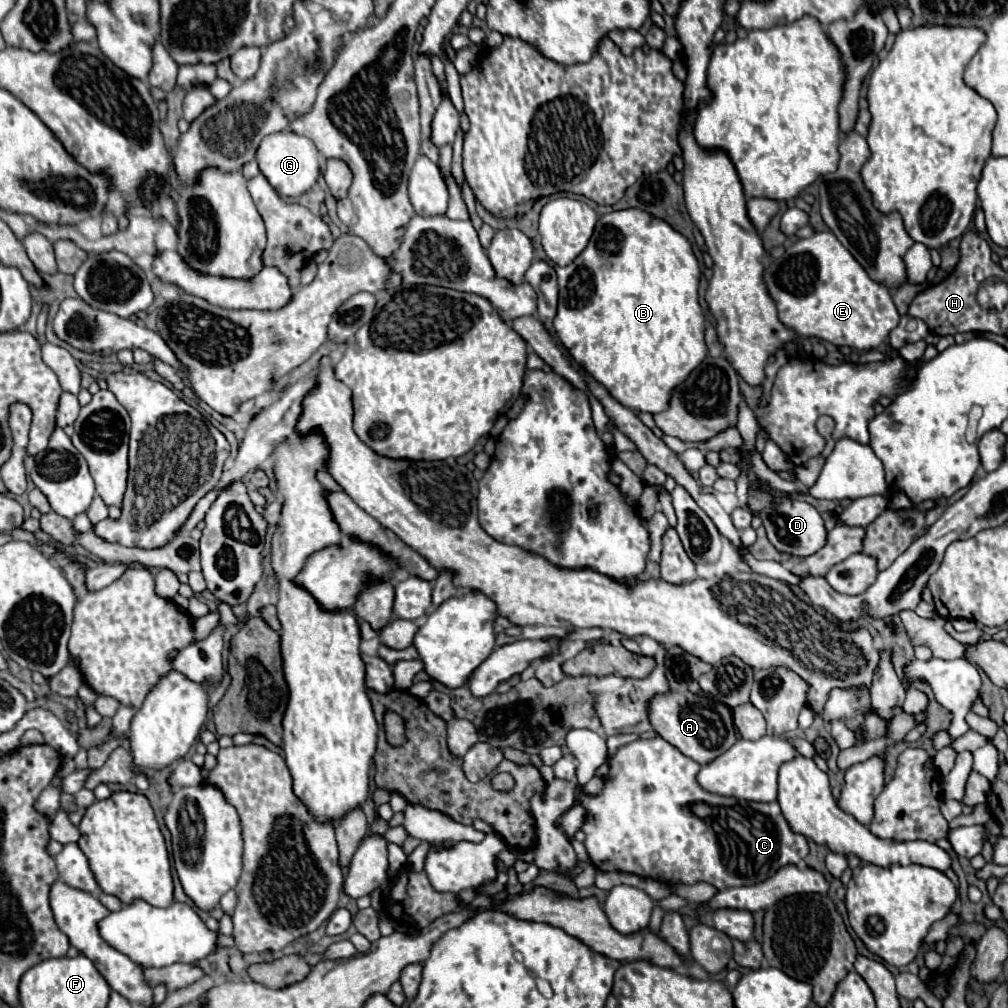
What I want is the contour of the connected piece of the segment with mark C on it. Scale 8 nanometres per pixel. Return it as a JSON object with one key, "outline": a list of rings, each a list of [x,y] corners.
{"outline":[[[662,737],[636,739],[636,741],[620,747],[616,751],[616,755],[612,757],[612,761],[610,761],[610,771],[604,777],[604,789],[602,789],[602,793],[596,795],[596,797],[586,797],[580,791],[580,799],[582,799],[582,805],[586,809],[586,819],[584,819],[584,825],[582,825],[582,831],[586,833],[584,845],[586,845],[588,853],[590,853],[590,859],[594,863],[594,867],[600,869],[600,871],[634,873],[634,875],[640,875],[640,877],[650,877],[650,879],[668,883],[668,885],[676,885],[676,883],[688,883],[688,885],[692,885],[692,883],[698,883],[698,881],[706,881],[706,883],[712,883],[718,889],[728,889],[728,887],[754,885],[758,881],[766,881],[766,877],[772,877],[782,865],[800,865],[800,863],[804,863],[804,859],[808,855],[808,841],[806,841],[804,835],[794,833],[790,829],[790,825],[784,819],[784,815],[780,811],[780,805],[776,801],[774,803],[756,803],[756,801],[746,801],[746,799],[740,801],[740,799],[734,799],[734,797],[722,797],[722,795],[708,793],[696,781],[698,769],[700,769],[700,765],[694,759],[682,755],[674,745],[670,745]]]}

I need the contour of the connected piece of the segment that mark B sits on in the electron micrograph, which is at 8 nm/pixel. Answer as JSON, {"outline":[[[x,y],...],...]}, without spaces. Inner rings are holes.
{"outline":[[[610,211],[596,221],[590,243],[570,265],[552,267],[556,269],[560,285],[554,329],[562,345],[570,349],[570,357],[596,381],[602,381],[602,385],[610,389],[610,395],[622,401],[622,405],[652,415],[666,409],[674,385],[680,385],[708,355],[704,343],[706,319],[698,303],[700,265],[690,241],[664,219],[652,217],[648,211]]]}

